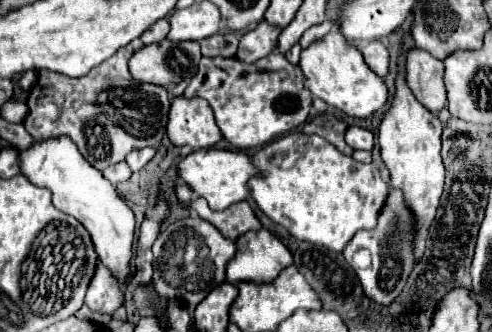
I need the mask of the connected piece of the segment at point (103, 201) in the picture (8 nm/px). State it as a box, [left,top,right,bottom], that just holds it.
[18,136,134,290]

